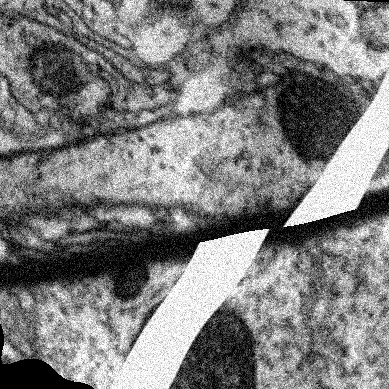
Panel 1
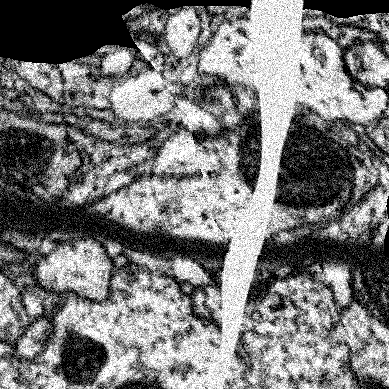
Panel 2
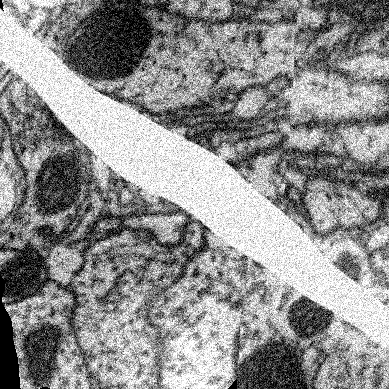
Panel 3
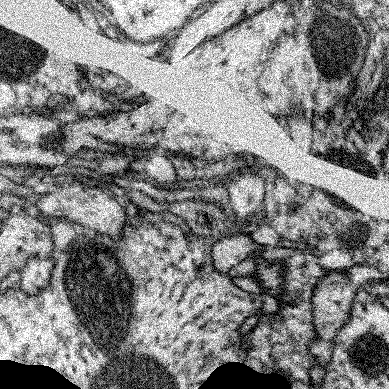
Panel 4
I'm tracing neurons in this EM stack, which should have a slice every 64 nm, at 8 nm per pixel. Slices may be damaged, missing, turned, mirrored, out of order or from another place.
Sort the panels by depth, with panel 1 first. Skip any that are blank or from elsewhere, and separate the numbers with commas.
1, 2, 3, 4

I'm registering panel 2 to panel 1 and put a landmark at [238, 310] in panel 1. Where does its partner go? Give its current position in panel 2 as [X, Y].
[163, 383]

